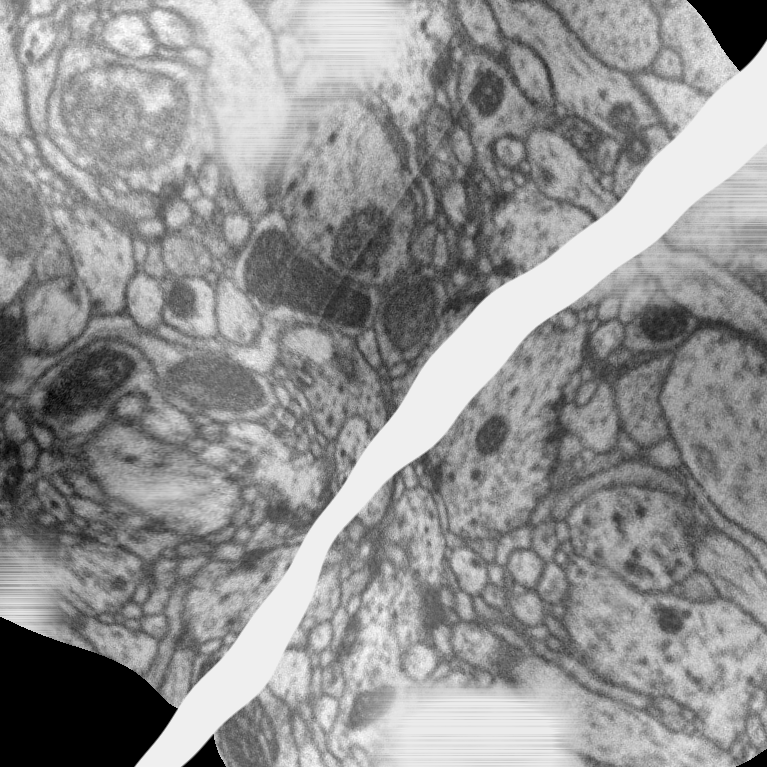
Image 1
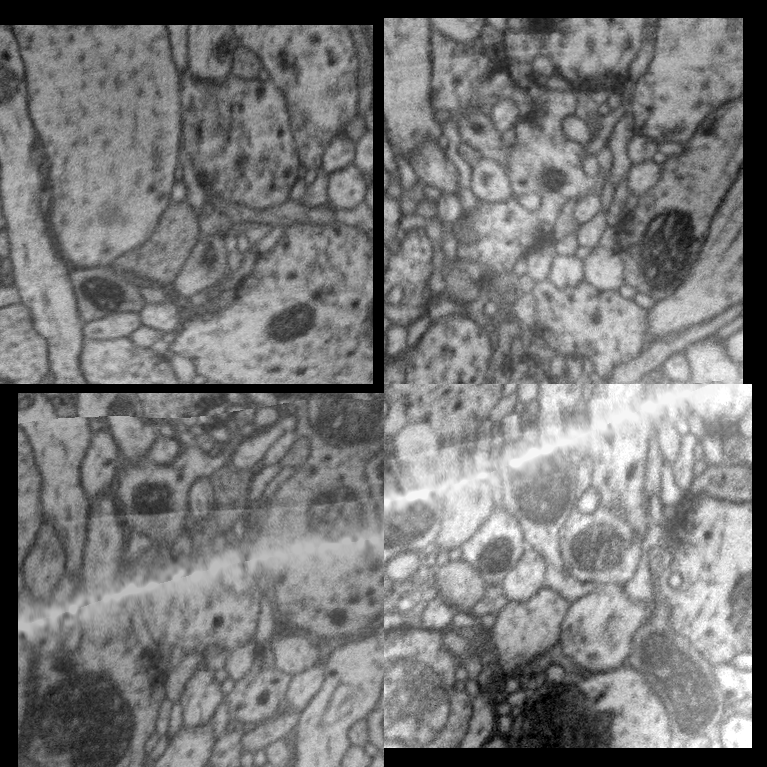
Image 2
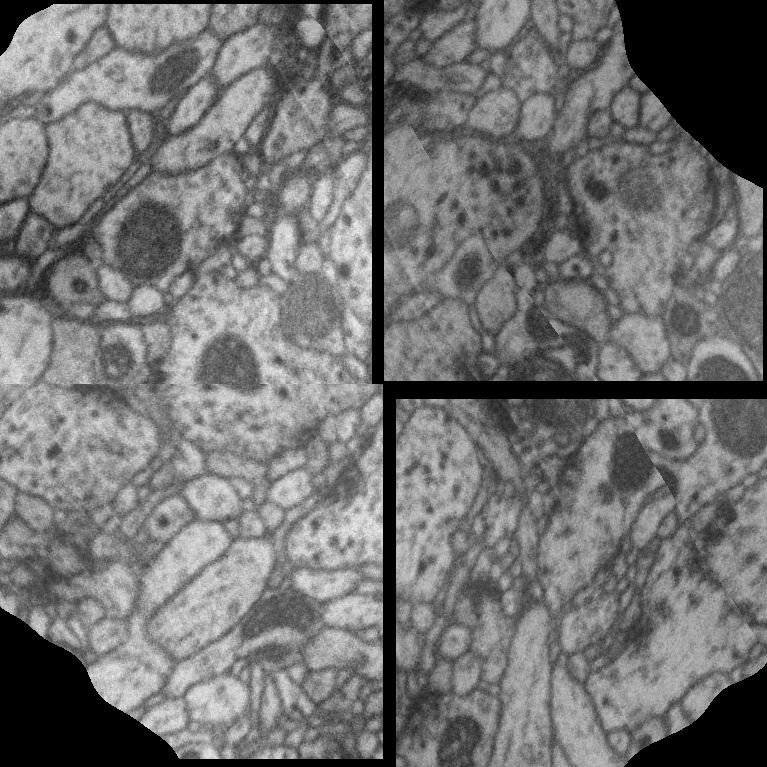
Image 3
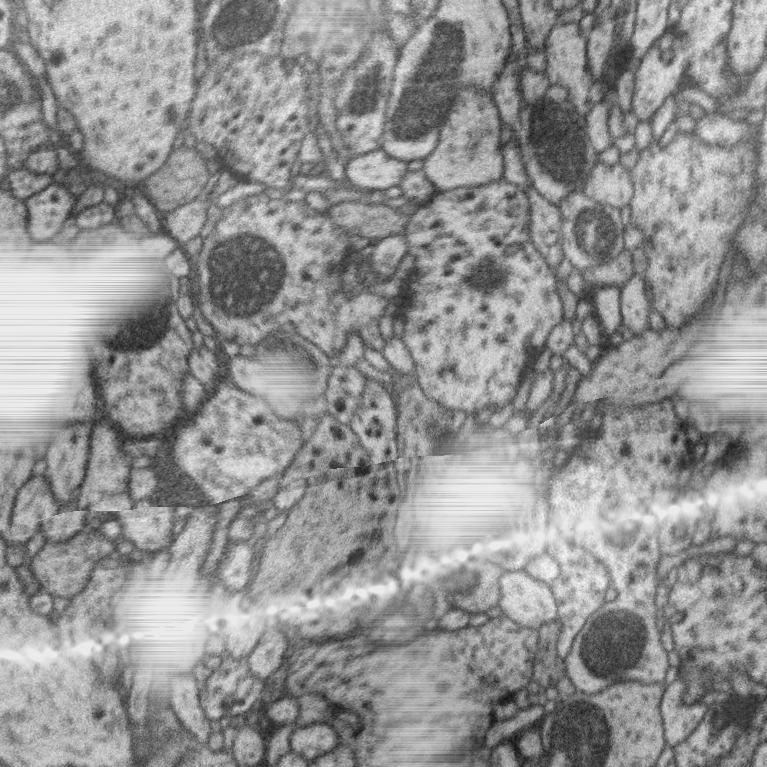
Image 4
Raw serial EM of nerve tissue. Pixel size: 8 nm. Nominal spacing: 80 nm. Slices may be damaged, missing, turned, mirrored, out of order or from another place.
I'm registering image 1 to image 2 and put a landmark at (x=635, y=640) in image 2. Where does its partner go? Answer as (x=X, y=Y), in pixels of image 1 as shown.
(x=14, y=333)

